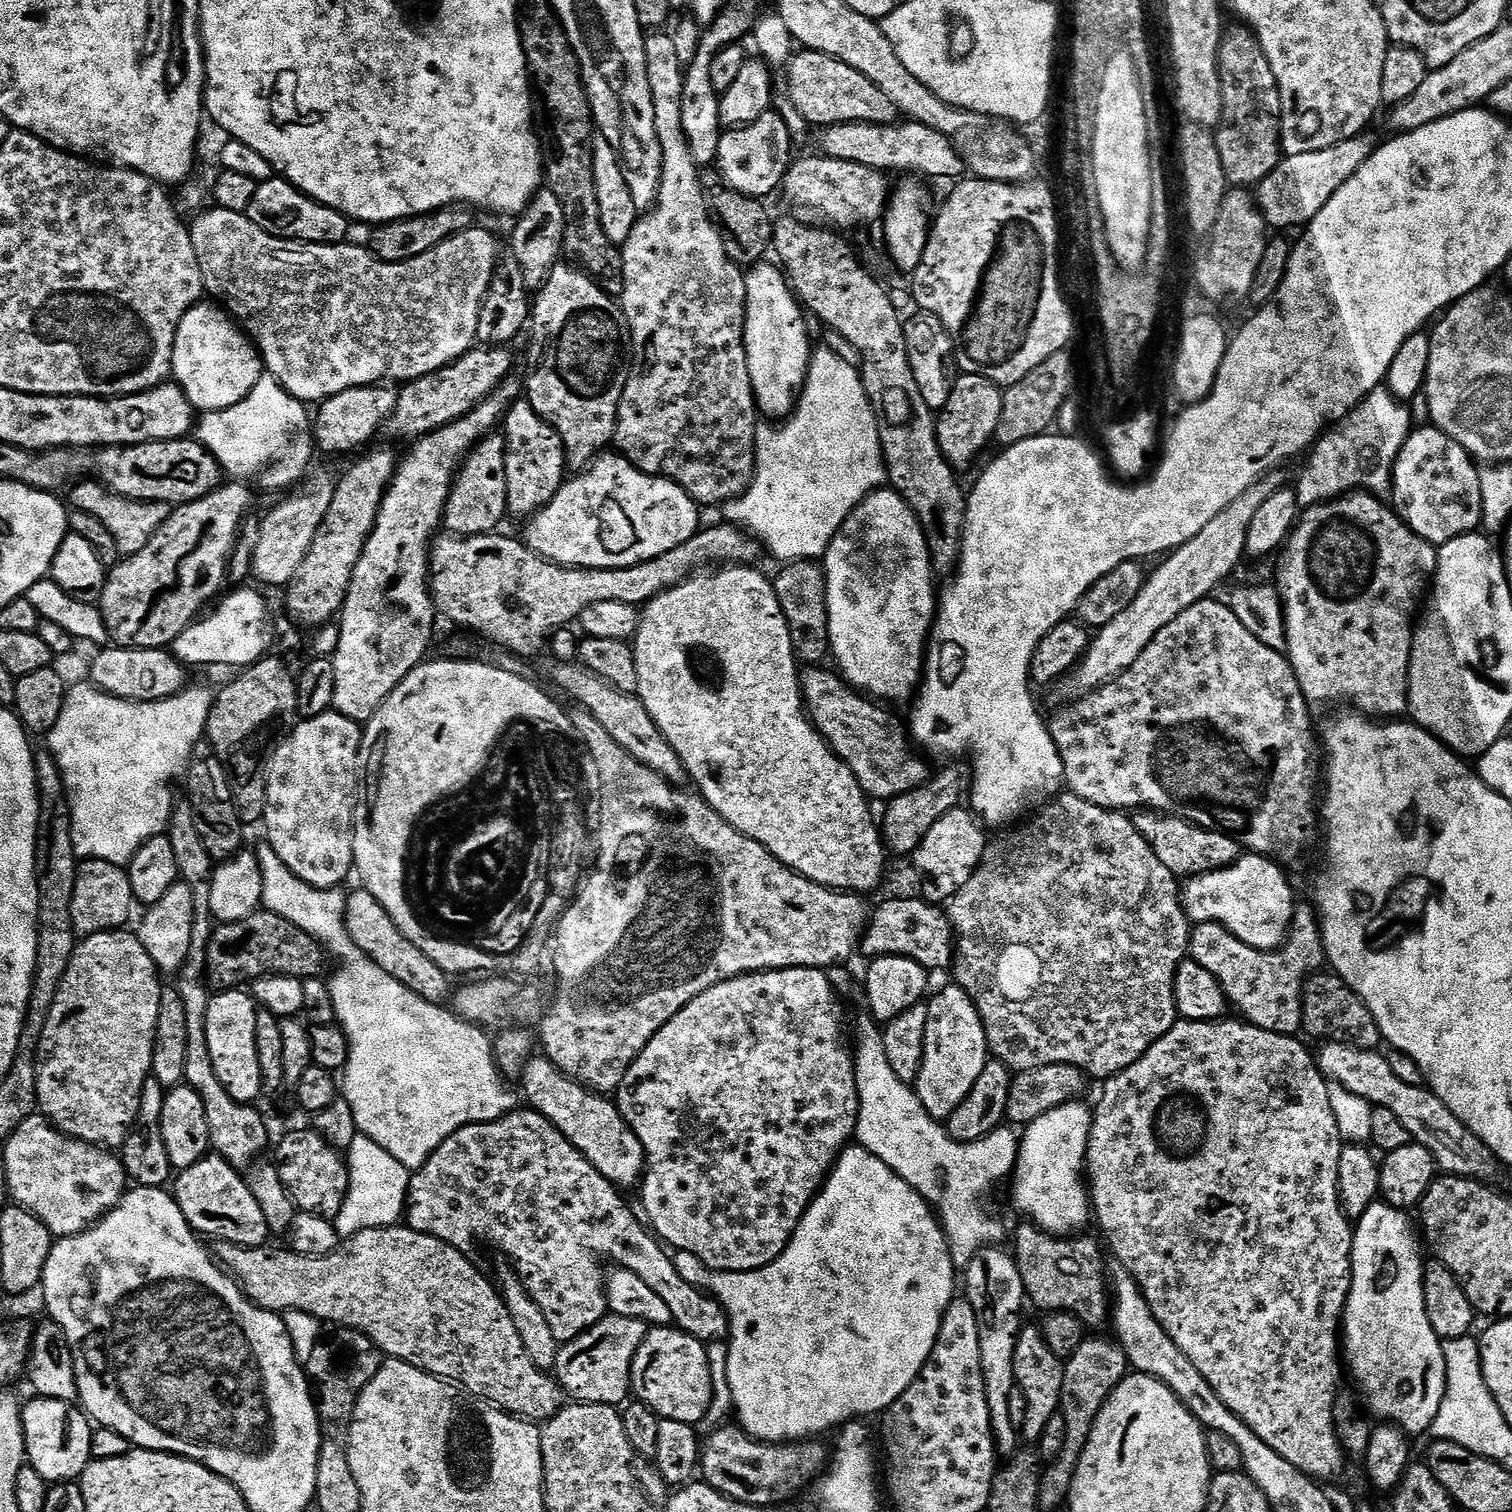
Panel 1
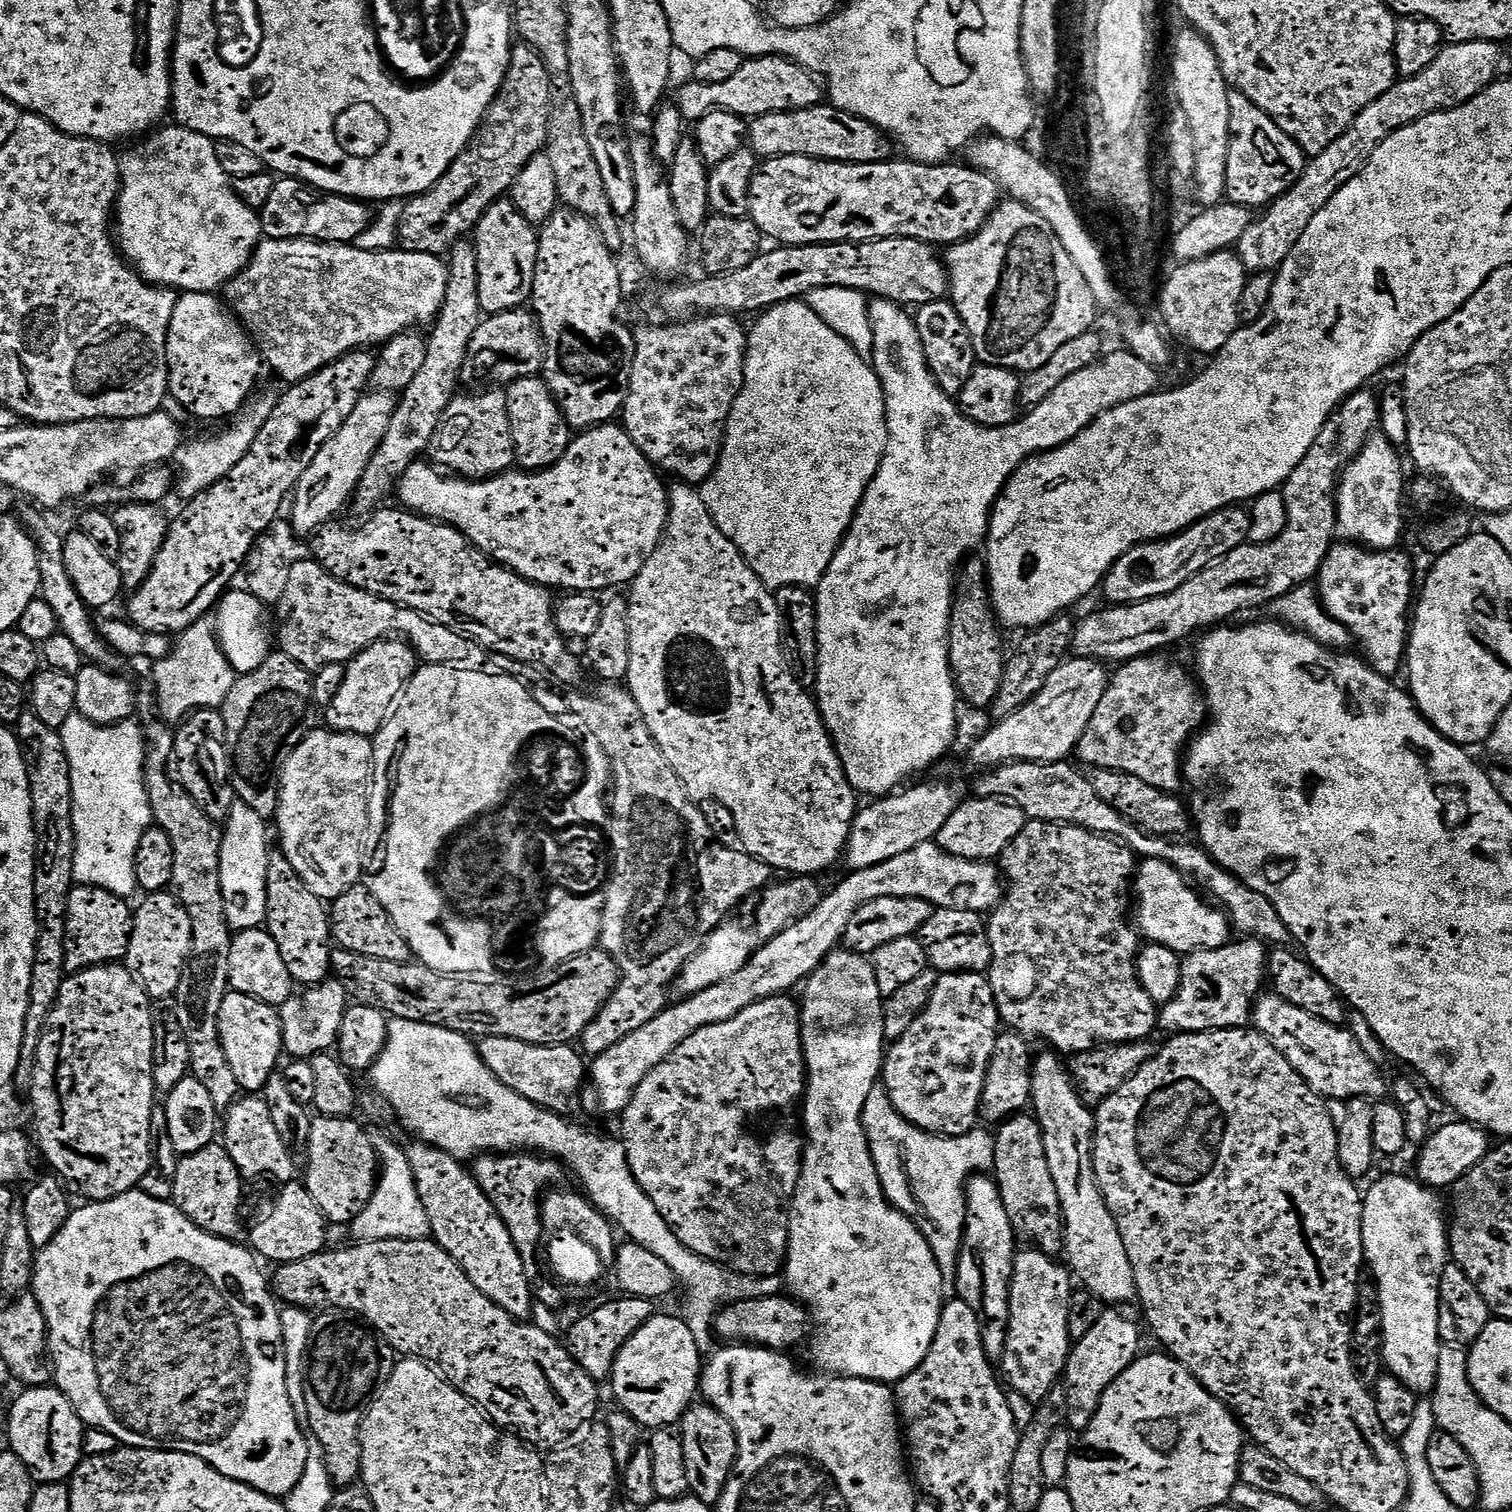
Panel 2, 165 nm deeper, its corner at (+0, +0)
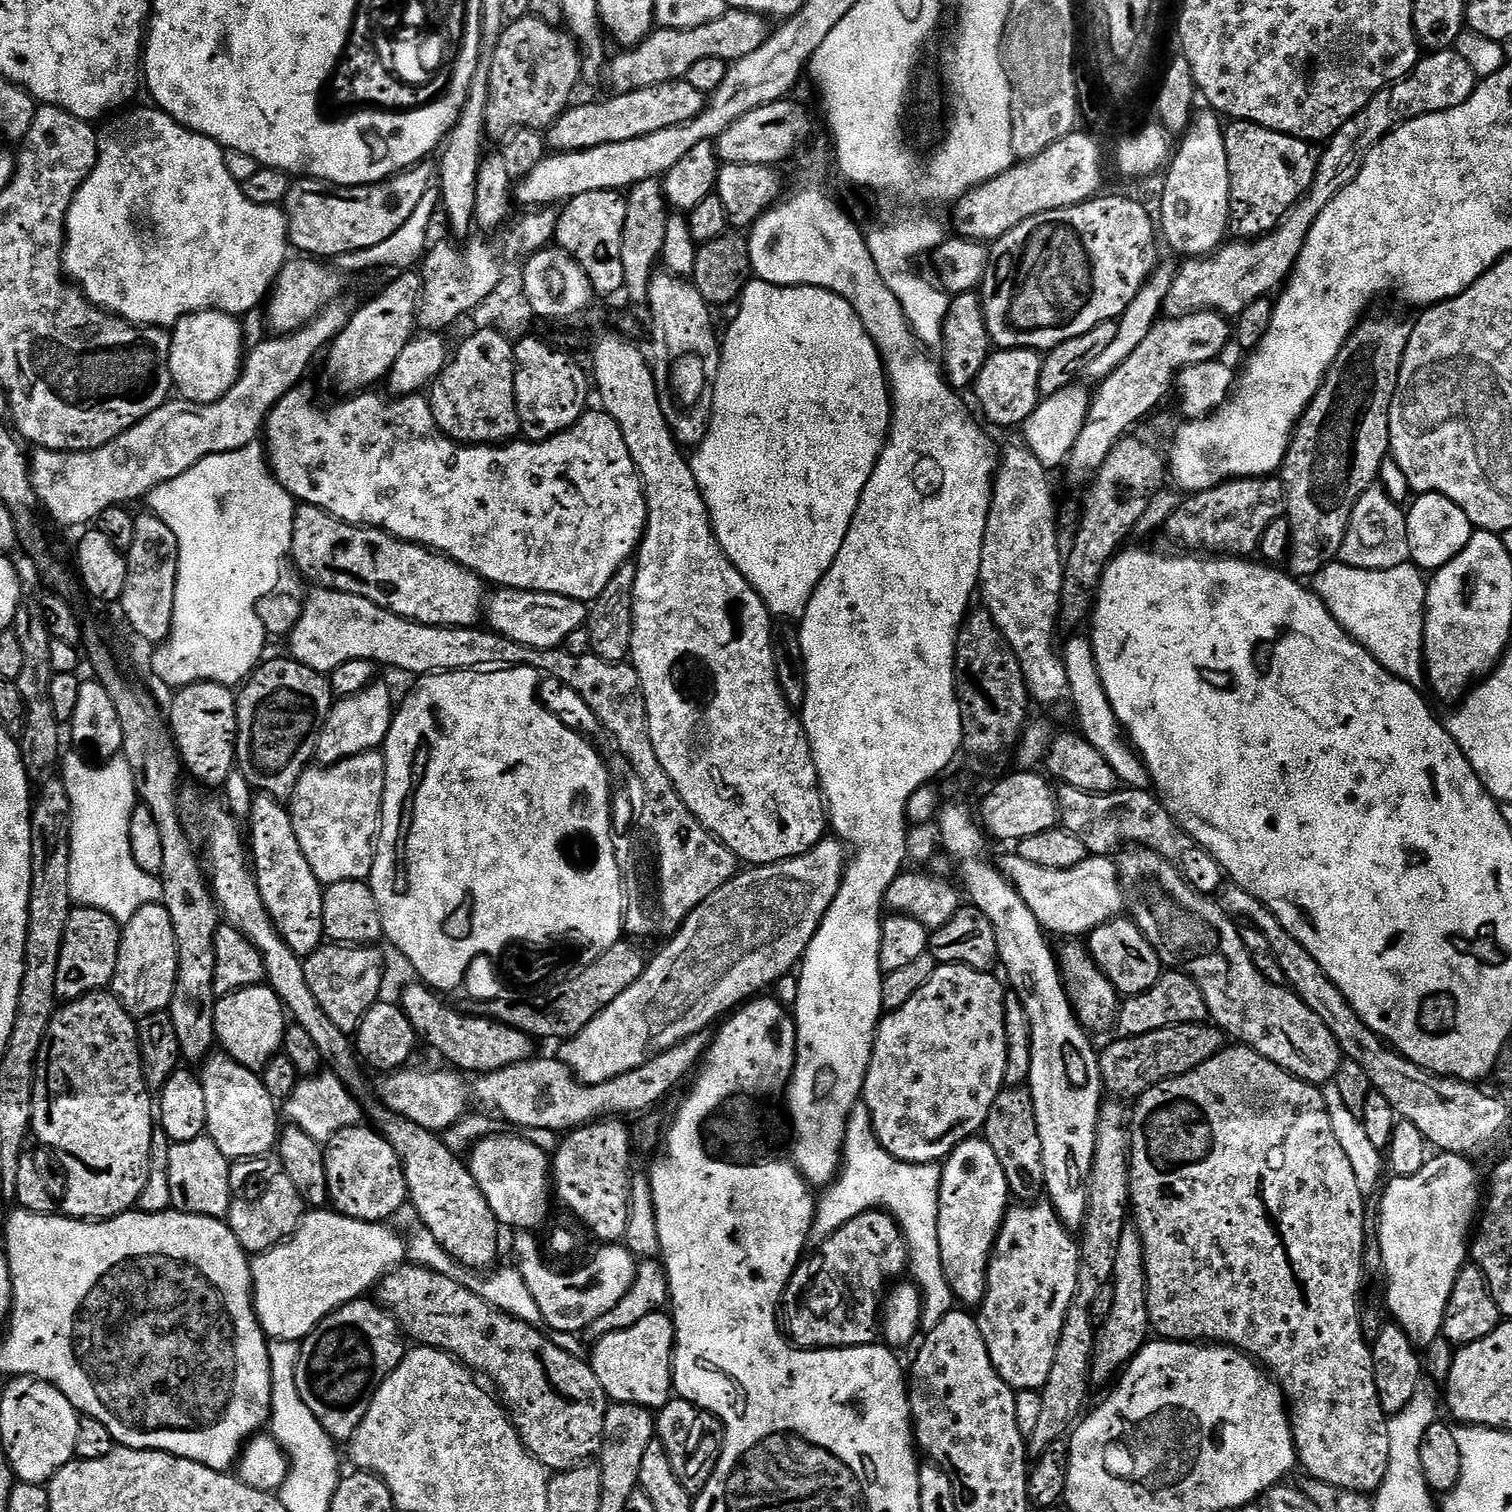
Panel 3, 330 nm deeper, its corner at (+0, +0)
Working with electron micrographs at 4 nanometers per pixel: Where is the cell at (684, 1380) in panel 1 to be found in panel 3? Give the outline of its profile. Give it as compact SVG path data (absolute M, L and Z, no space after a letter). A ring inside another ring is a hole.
M664 1310L651 1312L642 1318L642 1322L634 1322L634 1326L626 1330L606 1334L606 1338L595 1341L590 1363L609 1401L659 1410L674 1396L672 1376L676 1345L676 1328L672 1325L671 1315Z

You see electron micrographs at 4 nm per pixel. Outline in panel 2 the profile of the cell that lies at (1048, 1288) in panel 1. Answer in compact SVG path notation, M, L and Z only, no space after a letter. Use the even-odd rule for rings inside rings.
M1032 1114L1010 1116L997 1128L1000 1129L994 1132L994 1179L1017 1241L1047 1256L1059 1257L1064 1250L1064 1218L1058 1186L1054 1186L1054 1174L1050 1174L1046 1162L1044 1131Z

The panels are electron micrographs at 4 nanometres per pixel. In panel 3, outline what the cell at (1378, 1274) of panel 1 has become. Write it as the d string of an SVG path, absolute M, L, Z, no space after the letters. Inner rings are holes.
M1452 1152L1436 1154L1428 1158L1422 1168L1413 1176L1396 1176L1387 1181L1383 1189L1384 1197L1380 1200L1380 1212L1378 1211L1378 1223L1380 1225L1380 1249L1382 1250L1382 1262L1384 1263L1383 1275L1386 1279L1386 1308L1390 1313L1391 1319L1400 1325L1400 1329L1408 1335L1412 1343L1417 1346L1427 1346L1441 1339L1444 1330L1444 1315L1446 1306L1450 1302L1450 1294L1454 1290L1454 1282L1458 1278L1460 1269L1465 1267L1466 1261L1470 1256L1470 1233L1474 1228L1474 1221L1478 1216L1478 1209L1482 1204L1482 1180L1476 1177L1476 1168L1471 1164L1467 1155L1455 1156Z

